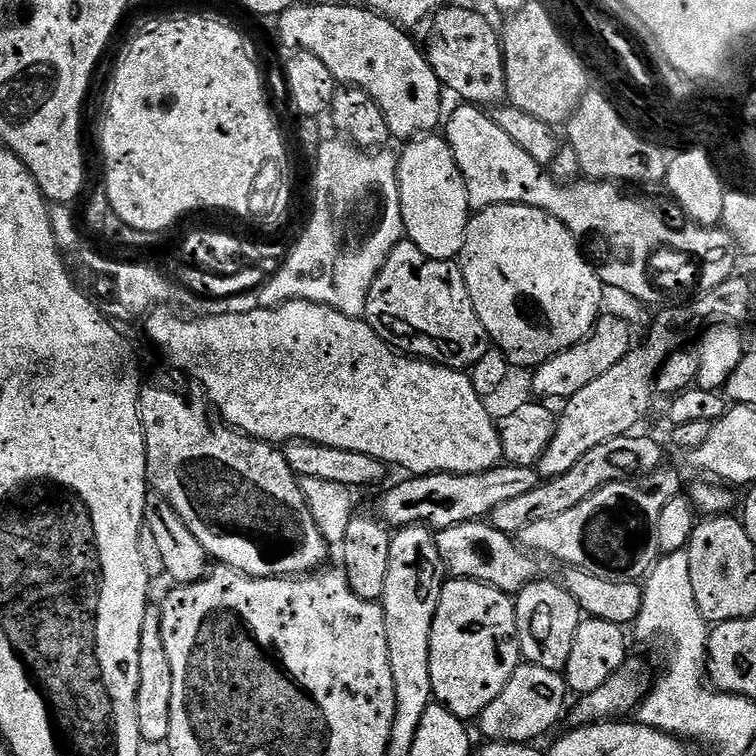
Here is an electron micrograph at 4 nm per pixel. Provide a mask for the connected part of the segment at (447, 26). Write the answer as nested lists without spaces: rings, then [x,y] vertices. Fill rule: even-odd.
[[[445,6],[436,13],[434,23],[426,55],[441,85],[461,96],[461,101],[477,106],[499,105],[508,95],[499,31],[492,29],[491,22],[482,13],[471,12],[468,8]]]

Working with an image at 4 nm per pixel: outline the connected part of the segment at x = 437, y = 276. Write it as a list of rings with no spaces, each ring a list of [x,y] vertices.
[[[407,238],[394,245],[382,270],[374,278],[366,298],[364,316],[389,348],[444,368],[471,370],[490,350],[488,331],[486,326],[482,326],[482,318],[478,318],[478,310],[474,310],[474,302],[470,302],[470,290],[466,286],[466,278],[462,278],[459,263],[430,258]]]

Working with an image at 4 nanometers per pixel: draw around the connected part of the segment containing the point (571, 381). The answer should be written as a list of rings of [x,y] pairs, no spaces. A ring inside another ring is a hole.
[[[601,315],[596,322],[596,327],[592,329],[592,333],[586,339],[562,350],[546,363],[536,365],[533,371],[533,393],[537,397],[547,398],[549,401],[567,401],[569,396],[578,394],[578,390],[590,386],[590,382],[594,382],[594,378],[602,378],[602,374],[606,374],[606,370],[618,366],[618,362],[622,362],[622,358],[626,358],[626,354],[634,347],[632,332],[634,332],[633,325],[623,321],[622,318]]]

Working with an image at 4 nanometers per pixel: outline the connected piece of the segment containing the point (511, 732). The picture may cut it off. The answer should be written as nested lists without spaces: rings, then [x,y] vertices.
[[[522,662],[516,667],[514,674],[510,674],[510,682],[506,682],[506,686],[502,686],[502,694],[498,694],[498,698],[494,698],[494,702],[490,702],[490,706],[486,706],[486,710],[480,712],[478,723],[480,723],[480,732],[484,735],[483,739],[488,742],[497,740],[511,744],[532,744],[536,742],[539,736],[546,735],[559,722],[560,715],[563,712],[565,715],[566,704],[564,708],[564,699],[569,699],[569,696],[568,683],[564,681],[561,673]]]

